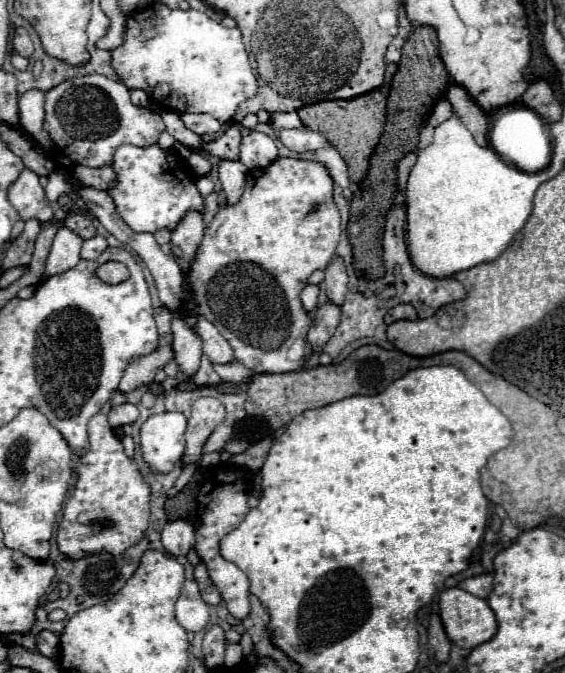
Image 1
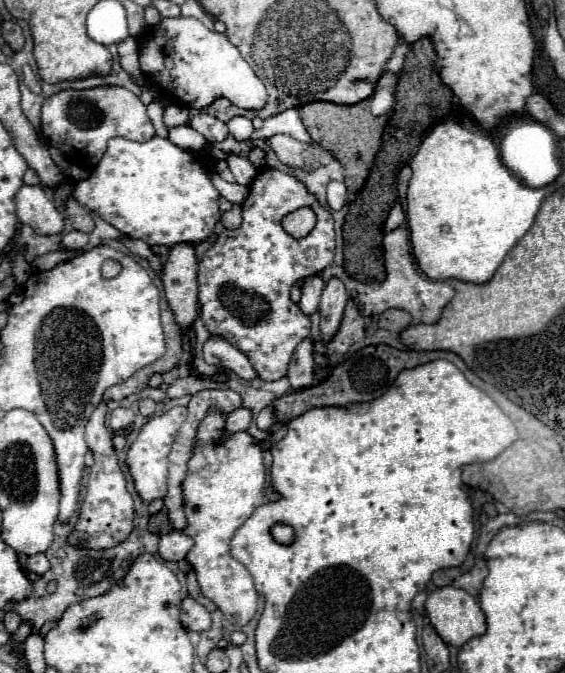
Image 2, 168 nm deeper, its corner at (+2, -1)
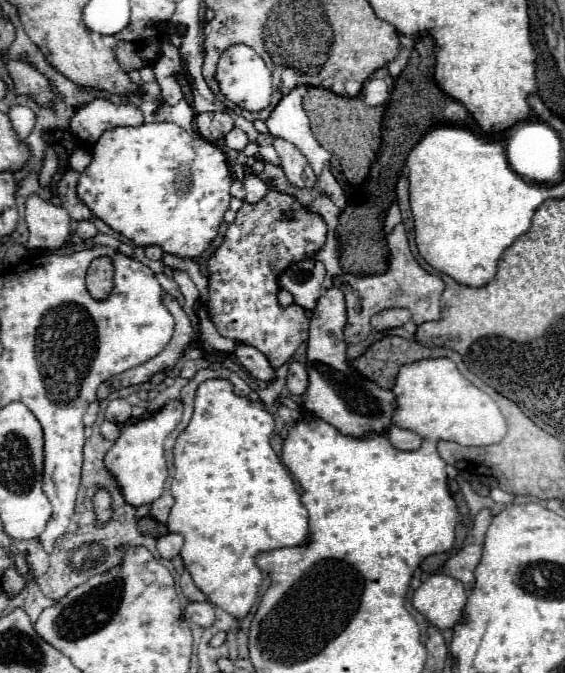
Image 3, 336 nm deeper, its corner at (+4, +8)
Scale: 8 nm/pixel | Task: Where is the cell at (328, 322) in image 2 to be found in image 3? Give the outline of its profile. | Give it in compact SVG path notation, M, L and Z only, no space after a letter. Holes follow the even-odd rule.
M332 287L324 291L318 299L318 305L312 313L310 321L310 337L308 337L308 353L306 353L306 369L310 377L310 385L306 391L304 407L338 429L338 433L346 437L366 437L370 433L386 435L388 441L400 451L414 451L422 445L422 437L414 431L402 429L392 423L392 415L398 407L396 397L390 389L382 389L374 385L374 381L366 381L352 365L346 355L344 341L344 325L346 325L346 305L340 289Z

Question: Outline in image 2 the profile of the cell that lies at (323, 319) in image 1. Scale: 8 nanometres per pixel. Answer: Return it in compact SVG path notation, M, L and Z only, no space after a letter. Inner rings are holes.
M306 338L296 346L290 370L288 370L288 380L294 390L298 388L308 388L316 382L316 370L314 370L314 342L312 338Z

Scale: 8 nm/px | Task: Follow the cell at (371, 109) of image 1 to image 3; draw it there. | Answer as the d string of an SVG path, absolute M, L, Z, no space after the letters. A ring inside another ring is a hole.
M308 87L304 95L304 109L310 117L316 141L340 161L346 179L352 185L360 185L368 175L380 145L380 121L384 105L368 107L362 97L338 97L324 87Z

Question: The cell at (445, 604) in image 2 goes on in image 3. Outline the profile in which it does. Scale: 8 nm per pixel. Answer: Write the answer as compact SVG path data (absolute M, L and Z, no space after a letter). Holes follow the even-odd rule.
M434 573L414 591L412 605L432 625L444 631L460 621L466 599L466 591L458 579L444 573Z

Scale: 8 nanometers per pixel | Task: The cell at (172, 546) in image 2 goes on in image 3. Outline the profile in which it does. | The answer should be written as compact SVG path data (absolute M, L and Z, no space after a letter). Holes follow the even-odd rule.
M168 533L164 537L158 539L158 553L162 559L172 559L180 553L182 549L182 543L184 543L184 537L182 535L176 535L176 533Z

